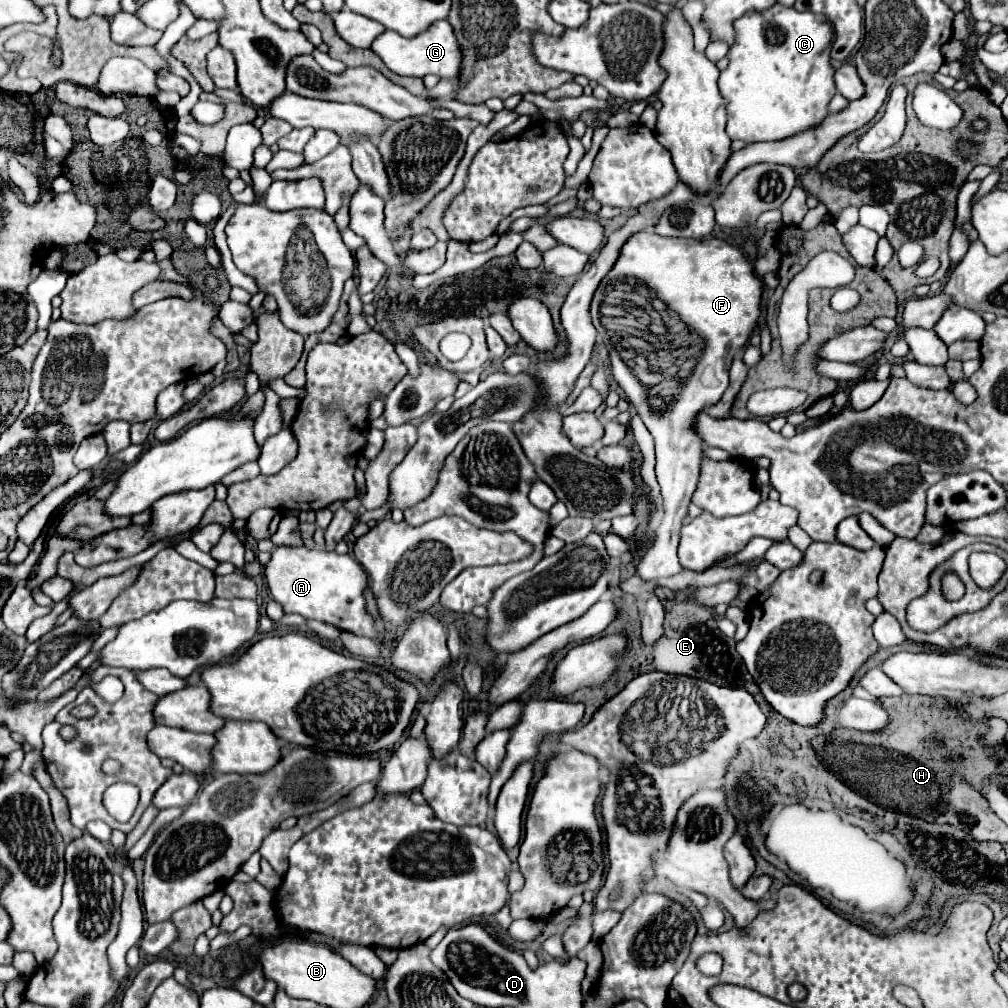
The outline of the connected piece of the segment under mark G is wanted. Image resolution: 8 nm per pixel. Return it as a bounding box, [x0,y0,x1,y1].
[372,20,462,78]

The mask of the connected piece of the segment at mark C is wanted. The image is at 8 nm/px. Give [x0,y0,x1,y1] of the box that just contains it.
[718,4,836,142]

